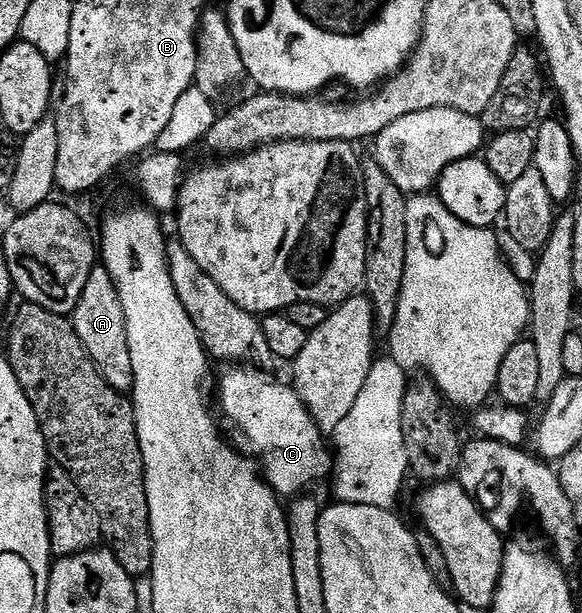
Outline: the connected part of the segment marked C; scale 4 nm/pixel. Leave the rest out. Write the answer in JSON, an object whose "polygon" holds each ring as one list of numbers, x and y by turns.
{"polygon":[[231,365,226,368,227,371,219,379,219,411,223,414,223,419,227,422,226,434,229,436,230,442,233,444,236,451,240,455,245,455,250,457,257,464,258,470,261,472,263,479,266,480,268,486,275,491,275,494,280,497,295,497,300,493,306,492,307,487,319,474,323,471,323,466,328,466,329,463,329,451,323,448,323,439,325,439,324,434,320,431,319,427,316,426,311,415,305,409,305,405,300,401,299,395,295,392,294,386,288,385,287,387,283,383,278,383,275,379,270,379,267,375,262,375,261,372,255,371,259,369,248,369,243,365]]}

